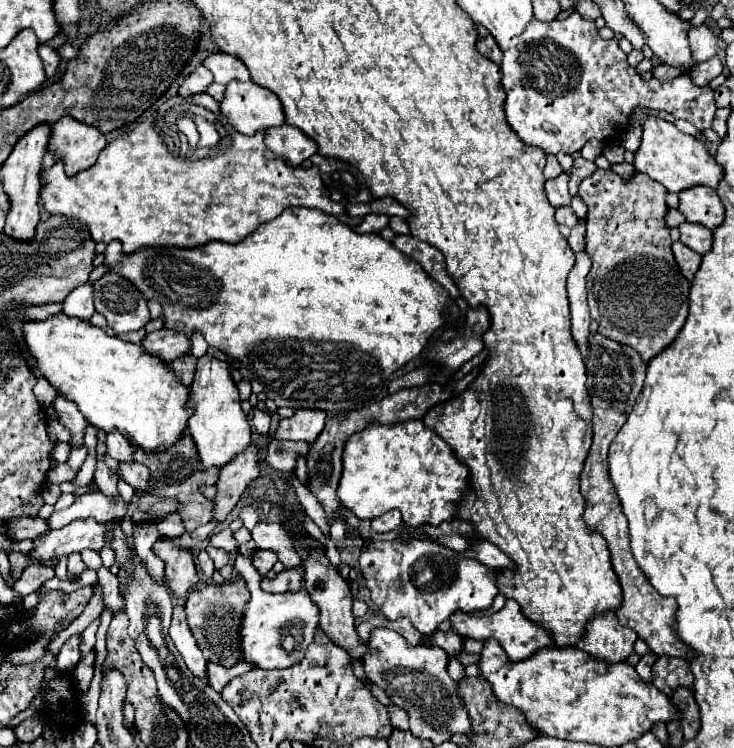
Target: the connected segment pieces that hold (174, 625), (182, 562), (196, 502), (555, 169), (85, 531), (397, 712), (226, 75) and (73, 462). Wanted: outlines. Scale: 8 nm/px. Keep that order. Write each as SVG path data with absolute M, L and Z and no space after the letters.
M180 603L174 605L174 615L172 615L172 623L170 623L170 637L176 645L176 649L180 651L186 667L196 677L200 677L202 681L208 681L206 679L206 661L204 661L202 651L198 649L198 645L196 645L192 633L190 633L190 627L186 623L184 605L180 605Z
M158 541L152 547L152 551L166 563L166 579L172 593L178 599L186 599L190 589L194 589L198 583L198 569L194 565L194 555L190 551L178 549L168 541Z
M184 433L184 437L168 453L144 453L144 451L140 451L140 447L134 447L134 459L152 471L150 473L152 489L148 493L162 495L162 497L174 497L180 501L180 509L182 509L180 517L184 521L184 527L188 527L188 531L194 531L196 527L212 521L214 505L200 495L198 487L200 485L214 485L218 481L220 469L210 469L210 471L202 469L198 449L192 441L190 433Z
M548 155L548 159L546 159L546 167L544 167L544 177L546 177L546 179L552 179L552 177L558 177L560 173L562 173L560 163L556 161L554 155Z
M92 517L76 519L58 531L50 531L48 535L38 537L34 541L36 549L34 553L30 553L30 557L34 557L44 565L44 563L50 563L52 557L60 559L62 555L80 553L84 549L92 549L100 553L108 537L110 537L108 523L100 523Z
M390 705L390 719L392 719L392 727L398 731L408 731L408 715L406 711L402 711L396 705Z
M212 53L210 57L206 57L204 65L212 71L216 83L222 83L222 85L228 85L228 81L250 81L250 73L246 69L246 65L228 55L228 53Z
M84 445L73 448L71 450L71 454L67 460L67 464L72 467L72 469L80 469L81 465L83 464L88 451Z

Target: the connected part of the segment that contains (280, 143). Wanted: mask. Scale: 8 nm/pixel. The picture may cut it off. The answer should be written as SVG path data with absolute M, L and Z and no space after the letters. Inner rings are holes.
M280 125L268 129L265 143L268 159L282 157L292 167L302 165L318 151L318 145L292 125Z

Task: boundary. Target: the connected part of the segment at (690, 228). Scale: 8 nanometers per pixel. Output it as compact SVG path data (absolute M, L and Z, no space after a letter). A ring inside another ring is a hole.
M682 223L680 225L680 241L694 249L696 253L704 255L708 249L712 249L712 231L708 231L704 225L692 225Z

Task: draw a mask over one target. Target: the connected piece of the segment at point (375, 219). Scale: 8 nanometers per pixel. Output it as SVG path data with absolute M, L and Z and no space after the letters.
M370 213L364 217L364 221L355 228L355 231L358 233L380 233L382 229L388 227L388 223L390 223L390 219L386 215L372 215Z

